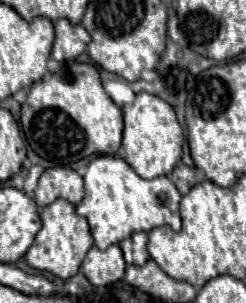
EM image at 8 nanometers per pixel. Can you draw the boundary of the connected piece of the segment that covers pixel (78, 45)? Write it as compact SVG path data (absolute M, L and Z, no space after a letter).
M62 18L54 22L55 40L52 46L52 58L58 62L74 60L86 50L90 42L90 34L80 24L70 24L70 20Z

